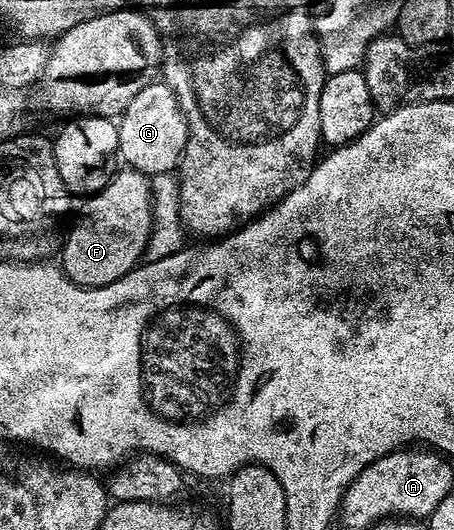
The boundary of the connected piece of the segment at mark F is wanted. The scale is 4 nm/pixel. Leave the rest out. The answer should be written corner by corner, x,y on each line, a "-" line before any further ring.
132,168
119,170
106,186
82,201
85,203
73,222
73,231
65,238
59,265
80,286
102,286
119,280
138,265
149,245
154,220
150,179

